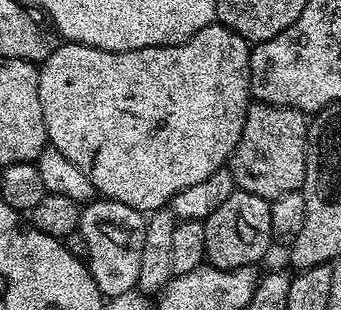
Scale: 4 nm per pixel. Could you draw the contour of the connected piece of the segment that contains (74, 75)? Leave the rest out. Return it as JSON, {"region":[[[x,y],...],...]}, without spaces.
{"region":[[[219,23],[202,27],[193,37],[183,41],[181,45],[159,45],[158,47],[142,47],[134,51],[102,51],[98,47],[86,47],[73,41],[57,44],[51,55],[39,66],[40,82],[38,95],[42,103],[42,115],[46,123],[48,139],[52,146],[74,167],[78,167],[90,179],[101,198],[118,203],[126,203],[126,207],[134,207],[142,214],[149,214],[163,209],[171,202],[178,191],[186,191],[186,187],[194,187],[194,183],[202,183],[202,179],[210,179],[214,171],[225,168],[229,164],[234,147],[238,147],[238,139],[242,139],[242,127],[246,123],[248,106],[250,104],[250,90],[248,88],[248,54],[249,42],[242,35],[230,31]]]}

